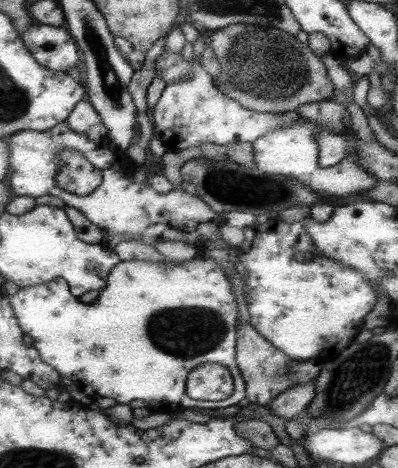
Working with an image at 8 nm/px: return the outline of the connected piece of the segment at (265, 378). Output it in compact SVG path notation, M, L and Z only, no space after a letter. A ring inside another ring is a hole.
M250 321L239 325L238 342L238 362L248 385L247 398L250 403L267 406L282 391L289 390L296 383L310 383L310 379L315 379L320 372L316 360L294 361L268 338L263 337Z

